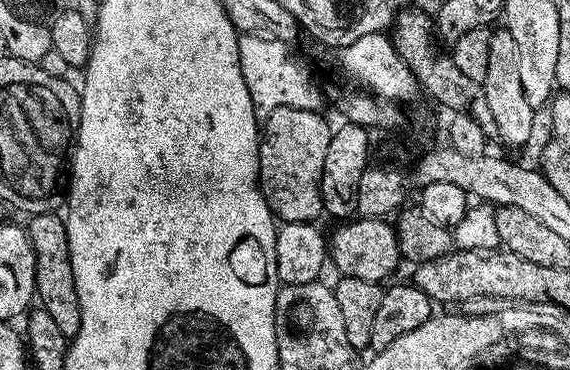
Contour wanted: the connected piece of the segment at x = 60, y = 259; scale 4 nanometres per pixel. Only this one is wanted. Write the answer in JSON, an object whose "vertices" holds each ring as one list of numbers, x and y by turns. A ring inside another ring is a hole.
{"vertices":[[59,212,37,213,26,221,28,238,36,256,36,297,39,304,56,320,57,326,69,339,82,327,82,307,78,303,78,287,74,287,74,267,70,267,70,243,64,217]]}

